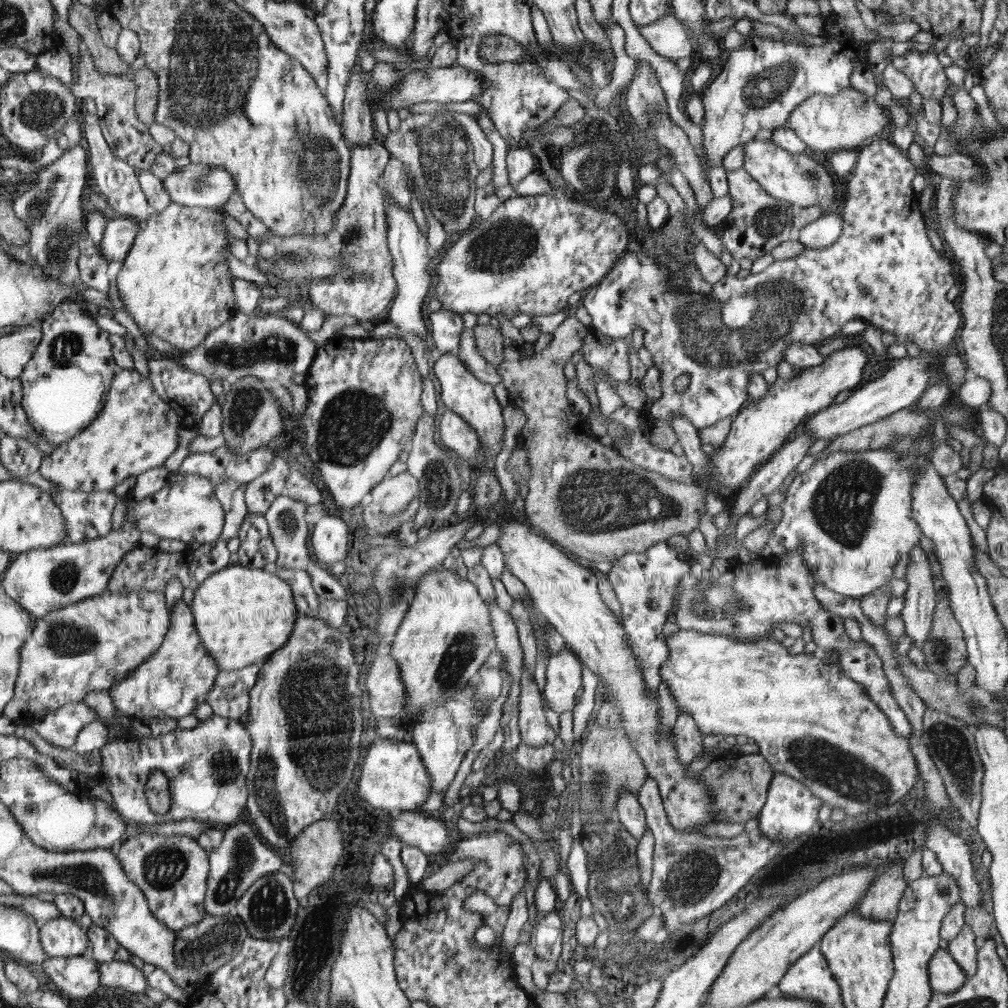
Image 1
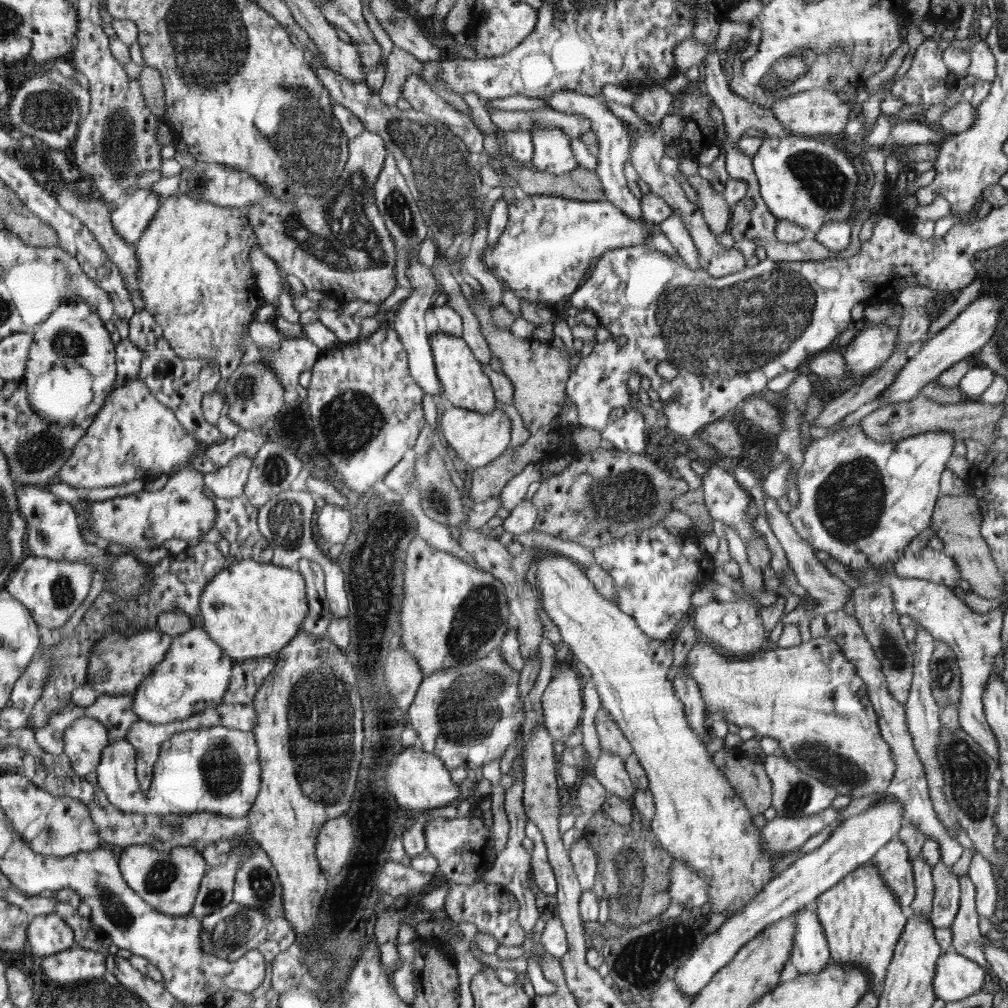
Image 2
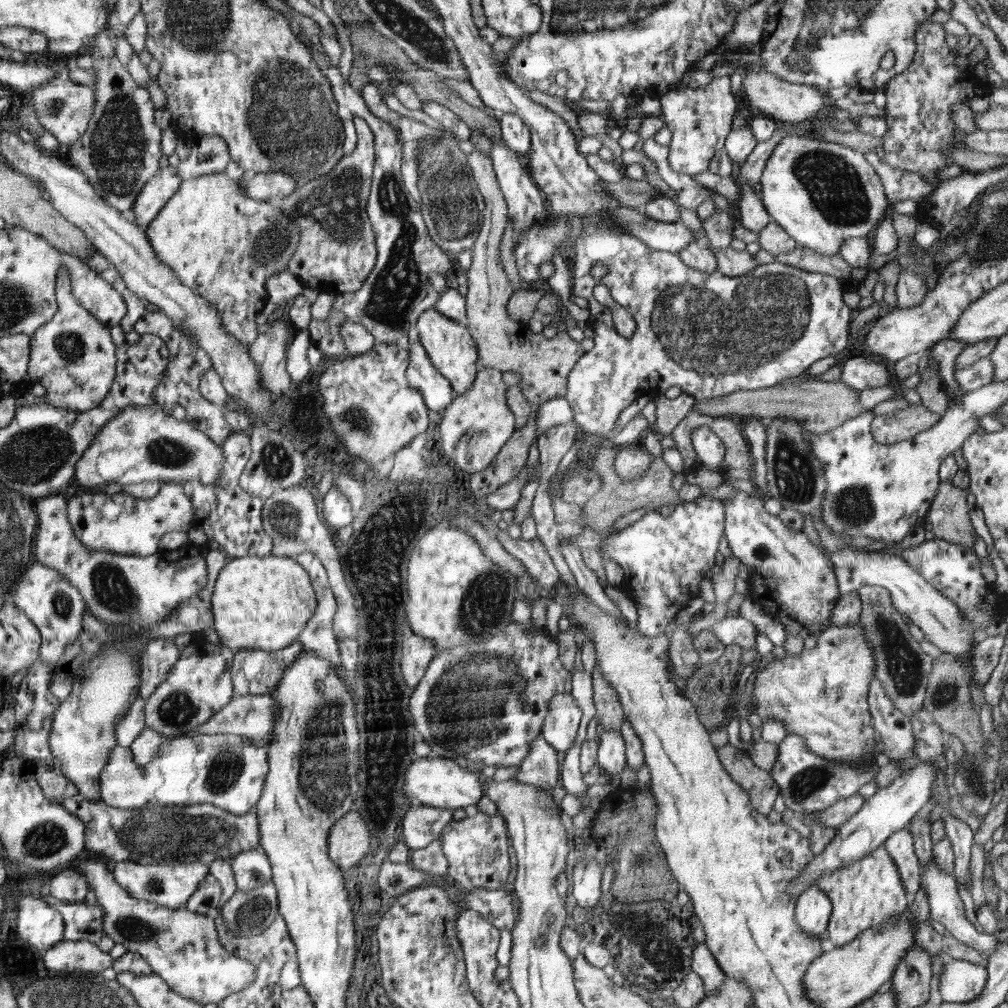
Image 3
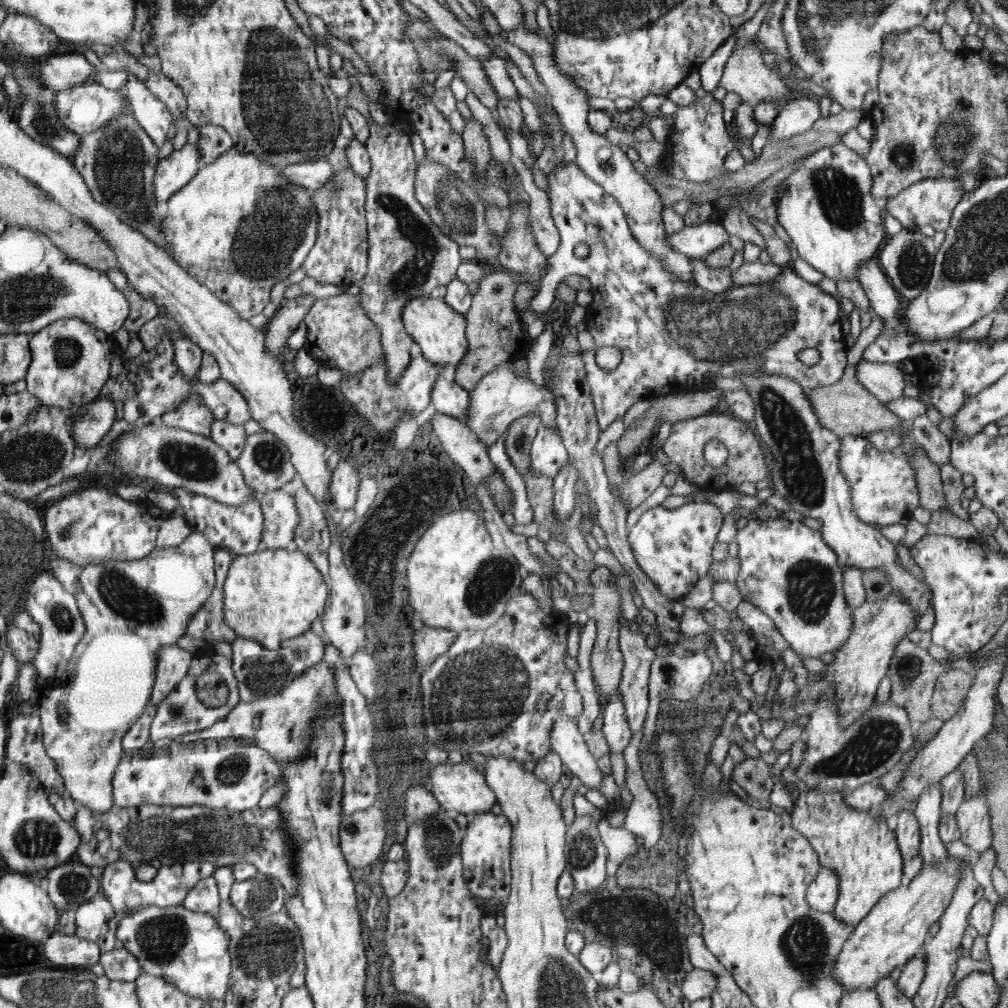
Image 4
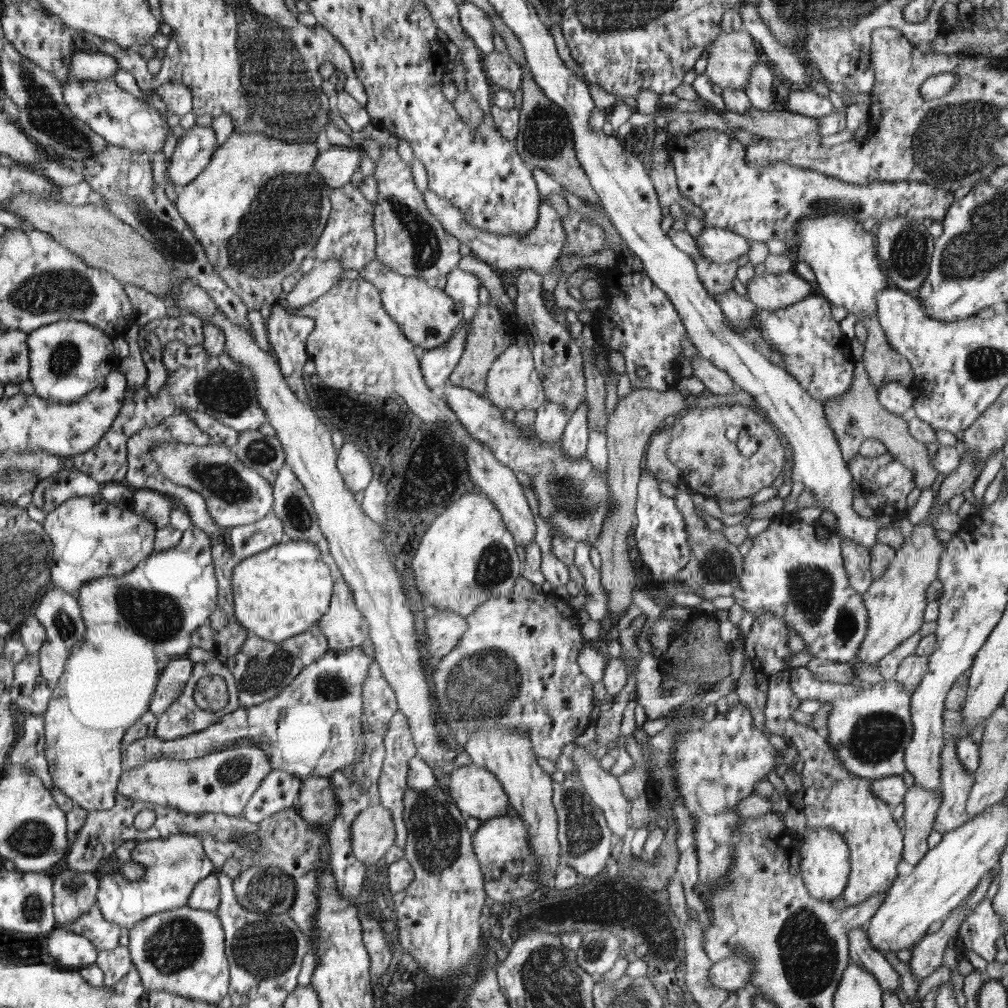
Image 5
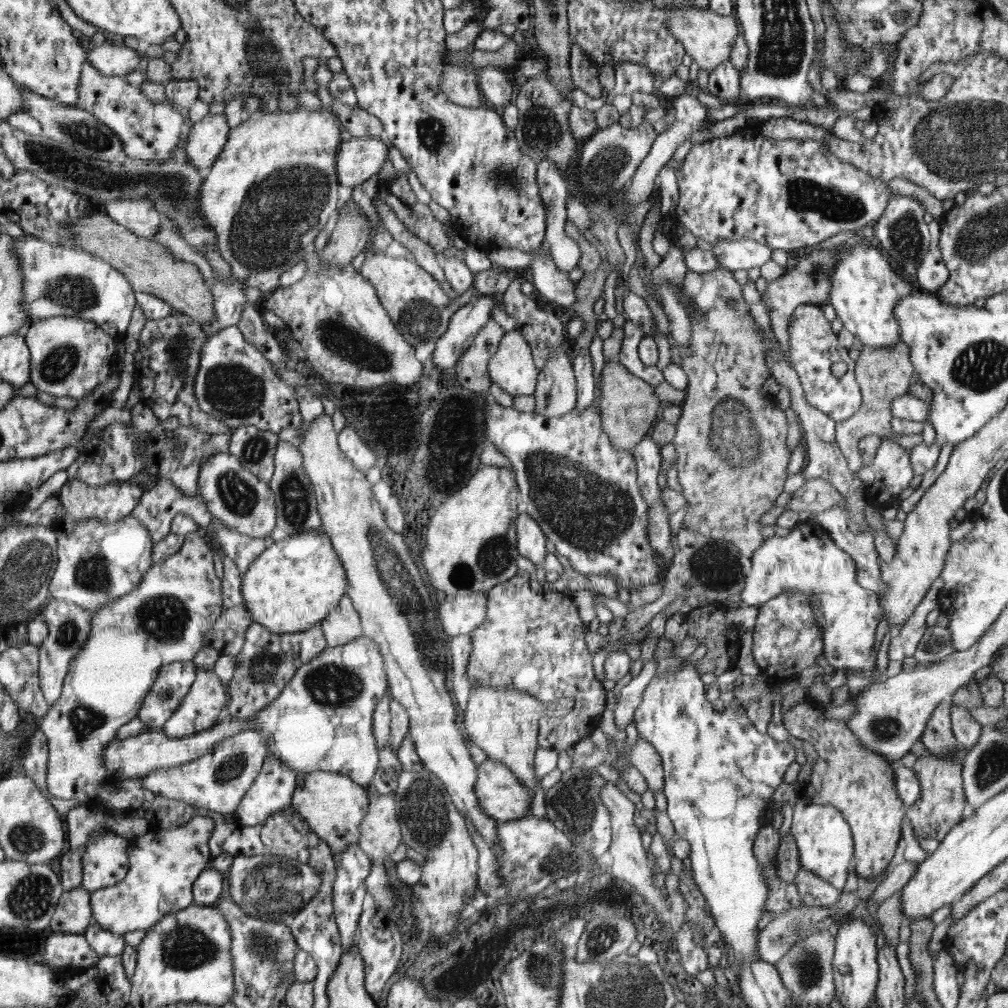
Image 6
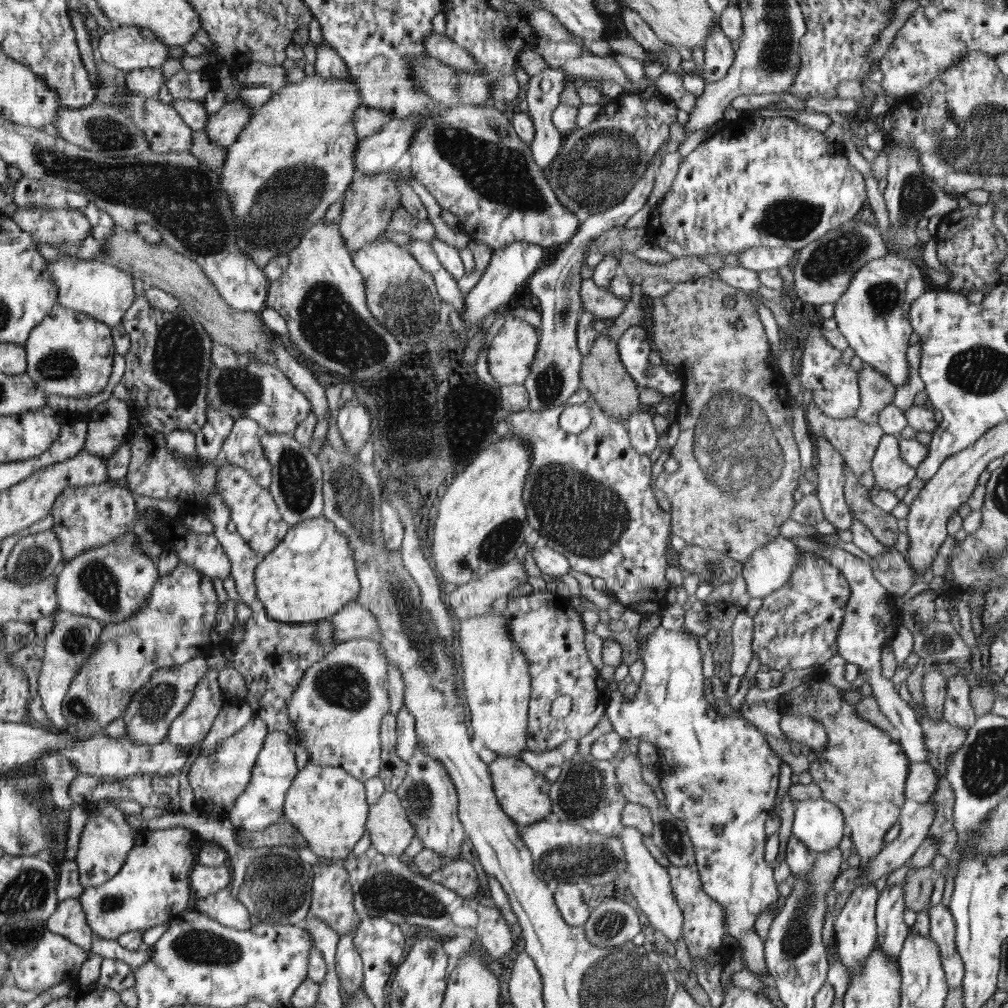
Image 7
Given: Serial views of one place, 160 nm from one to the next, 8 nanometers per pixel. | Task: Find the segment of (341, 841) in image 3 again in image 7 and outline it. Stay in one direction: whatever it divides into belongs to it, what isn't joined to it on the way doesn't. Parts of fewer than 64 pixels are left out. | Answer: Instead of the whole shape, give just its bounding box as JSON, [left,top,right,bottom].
[367,791,417,855]

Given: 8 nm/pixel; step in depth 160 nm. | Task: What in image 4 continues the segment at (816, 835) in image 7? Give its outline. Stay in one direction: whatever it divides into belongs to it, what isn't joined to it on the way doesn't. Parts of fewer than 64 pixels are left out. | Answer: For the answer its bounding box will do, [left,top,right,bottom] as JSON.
[806,868,838,914]

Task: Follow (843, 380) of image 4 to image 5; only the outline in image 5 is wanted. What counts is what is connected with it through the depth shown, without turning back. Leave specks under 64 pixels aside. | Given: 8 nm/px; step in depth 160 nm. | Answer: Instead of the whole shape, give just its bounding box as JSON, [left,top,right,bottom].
[823,361,941,491]

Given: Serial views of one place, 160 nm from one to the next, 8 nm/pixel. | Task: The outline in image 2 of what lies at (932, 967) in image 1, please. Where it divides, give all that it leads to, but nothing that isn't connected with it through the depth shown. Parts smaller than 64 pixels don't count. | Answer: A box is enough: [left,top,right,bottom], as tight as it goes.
[933,950,986,1003]

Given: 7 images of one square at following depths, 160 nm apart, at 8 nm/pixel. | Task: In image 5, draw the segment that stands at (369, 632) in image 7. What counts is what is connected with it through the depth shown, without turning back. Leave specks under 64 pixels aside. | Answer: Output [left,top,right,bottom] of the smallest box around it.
[318,569,375,660]

